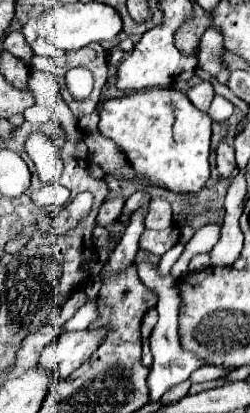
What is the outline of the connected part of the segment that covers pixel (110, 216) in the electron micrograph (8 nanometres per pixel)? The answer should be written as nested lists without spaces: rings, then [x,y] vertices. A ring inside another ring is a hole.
[[[115,197],[115,199],[107,199],[101,207],[99,207],[99,213],[97,213],[97,225],[101,227],[107,227],[109,223],[115,223],[117,217],[121,215],[123,211],[123,199],[121,197]]]

